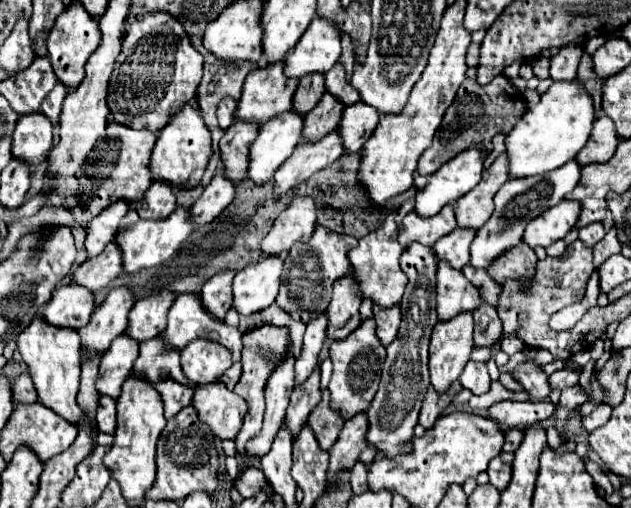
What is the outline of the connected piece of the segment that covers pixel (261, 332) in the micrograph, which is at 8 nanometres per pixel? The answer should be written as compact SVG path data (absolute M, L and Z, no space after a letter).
M261 326L255 328L247 334L243 334L243 356L241 356L241 364L243 364L243 376L235 386L235 392L239 396L245 398L249 410L245 414L245 422L243 422L243 430L239 432L239 438L235 440L237 452L243 456L243 446L247 444L247 438L253 438L259 432L259 426L263 422L263 408L265 408L265 384L269 380L269 376L273 374L273 370L285 360L287 356L287 348L289 348L291 340L289 340L289 330L287 328L279 328L279 326Z

